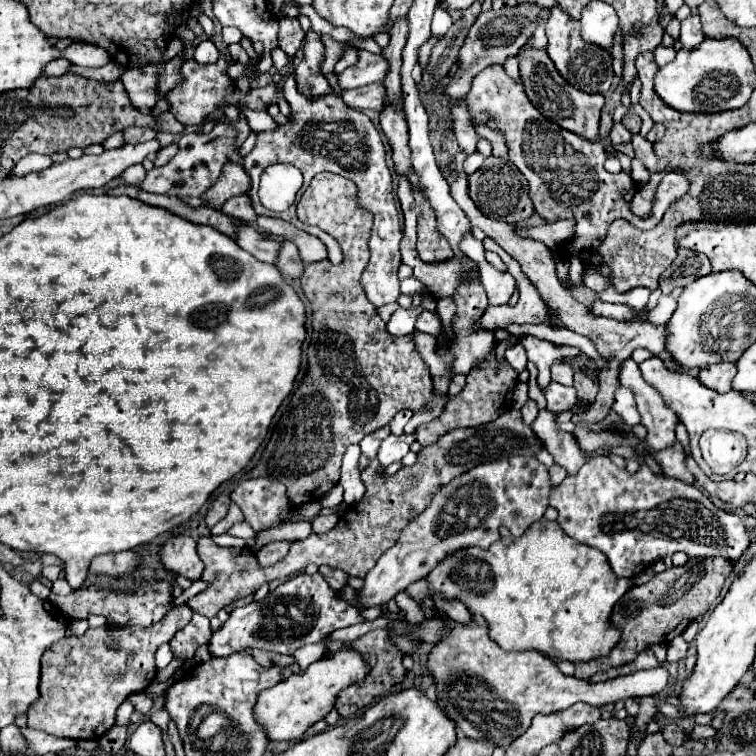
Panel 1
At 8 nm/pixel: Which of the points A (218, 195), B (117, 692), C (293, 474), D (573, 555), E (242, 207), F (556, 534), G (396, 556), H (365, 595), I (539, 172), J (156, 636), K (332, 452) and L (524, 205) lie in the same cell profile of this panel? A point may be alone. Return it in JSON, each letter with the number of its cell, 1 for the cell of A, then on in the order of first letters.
{"A":1,"B":2,"C":3,"D":4,"E":5,"F":4,"G":6,"H":6,"I":7,"J":2,"K":3,"L":8}

